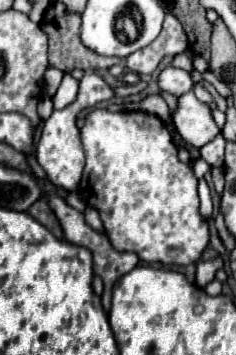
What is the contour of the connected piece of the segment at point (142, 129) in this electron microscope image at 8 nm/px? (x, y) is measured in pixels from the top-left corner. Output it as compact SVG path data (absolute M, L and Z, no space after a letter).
M96 108L94 112L90 112L86 116L86 124L84 128L80 130L82 134L82 144L84 144L84 152L86 152L86 166L84 166L84 174L82 174L82 180L80 180L80 186L78 186L78 194L82 196L82 200L96 208L100 212L100 218L104 222L104 228L106 228L106 236L110 238L114 250L118 252L136 252L138 258L142 262L162 262L162 264L176 264L176 266L188 266L192 262L196 262L204 248L208 246L208 238L210 238L210 232L208 232L208 220L200 214L200 200L198 200L198 180L192 172L192 166L190 164L182 164L178 160L178 150L176 146L172 146L172 136L168 134L168 128L164 126L164 122L158 118L158 116L152 116L152 114L146 114L146 112L108 112L104 108Z

